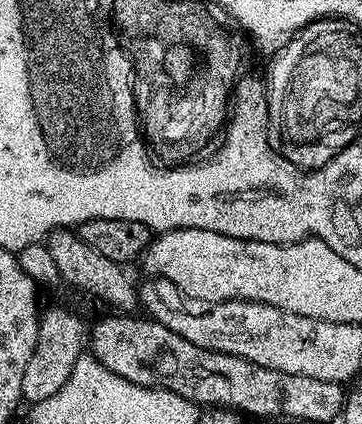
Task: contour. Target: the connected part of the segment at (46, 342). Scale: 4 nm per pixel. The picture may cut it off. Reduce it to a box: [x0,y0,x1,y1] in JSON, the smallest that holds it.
[21,307,86,404]

